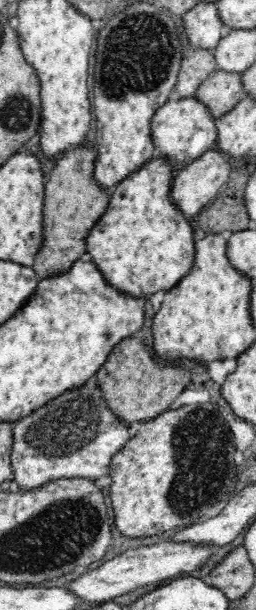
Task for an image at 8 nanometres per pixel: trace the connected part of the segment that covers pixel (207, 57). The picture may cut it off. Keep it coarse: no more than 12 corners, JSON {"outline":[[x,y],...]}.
{"outline":[[212,50],[183,58],[174,95],[191,98],[217,70]]}

